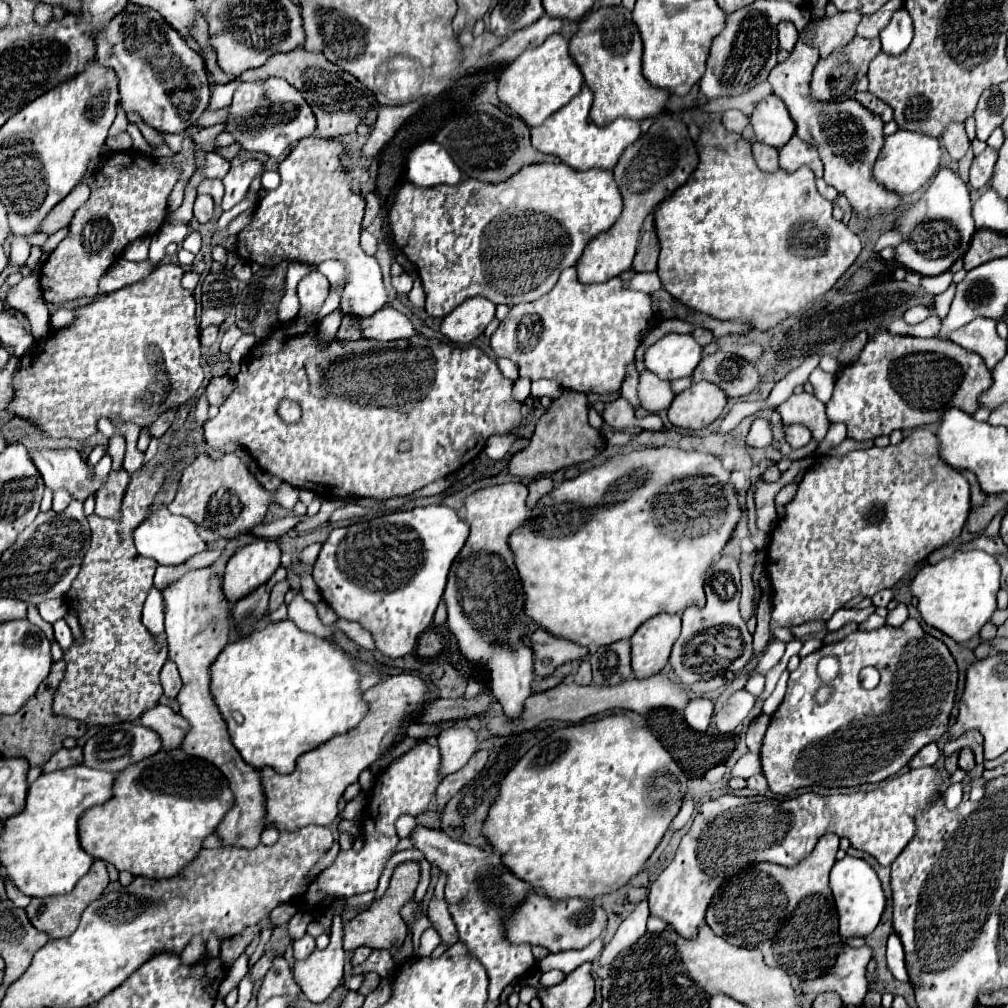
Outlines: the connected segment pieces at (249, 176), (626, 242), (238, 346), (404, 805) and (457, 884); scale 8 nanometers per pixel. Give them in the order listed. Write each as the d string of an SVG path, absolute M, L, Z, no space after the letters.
M245 161L229 169L229 173L223 177L223 185L225 185L225 197L221 203L223 211L229 211L233 205L237 205L247 195L251 181L261 171L263 171L263 163L259 161Z
M669 115L657 119L645 135L641 135L631 147L627 147L627 151L623 151L623 155L619 157L619 163L613 167L613 179L623 197L623 213L609 231L599 233L585 247L575 265L577 279L581 283L601 283L631 269L643 219L653 211L659 201L677 191L693 175L695 167L697 151L693 149L687 127Z
M243 335L243 337L235 343L235 347L231 349L231 353L229 353L231 361L233 361L233 363L241 363L241 359L247 355L247 351L251 351L253 343L255 343L255 337L253 337L253 335Z
M421 743L415 749L411 749L409 753L395 759L377 777L377 781L371 789L371 801L367 805L365 819L363 819L365 847L361 851L353 851L353 849L339 851L335 863L329 869L325 869L309 885L307 893L303 895L305 905L315 909L317 903L325 903L329 897L353 897L353 895L361 895L361 893L377 889L377 881L383 873L383 867L391 859L393 849L399 843L399 837L395 833L395 821L403 813L411 813L413 817L417 817L419 813L427 811L427 805L431 803L435 789L441 781L439 763L441 763L439 749L429 743Z
M417 825L411 833L413 847L423 851L425 859L439 869L445 869L447 885L445 885L445 901L449 903L449 913L457 925L459 939L467 945L469 953L477 957L489 975L489 1001L499 999L501 991L515 979L525 977L533 967L535 959L531 955L529 945L511 945L505 939L505 919L507 913L513 911L529 891L531 885L517 879L503 863L501 855L495 851L483 851L479 847L467 847L467 843L459 843L447 837L443 831L435 831L423 825Z

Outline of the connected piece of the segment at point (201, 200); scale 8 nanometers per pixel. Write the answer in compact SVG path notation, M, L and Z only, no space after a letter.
M197 195L193 217L195 217L199 223L207 223L207 221L211 221L211 217L213 217L213 207L215 207L215 205L213 205L211 195Z

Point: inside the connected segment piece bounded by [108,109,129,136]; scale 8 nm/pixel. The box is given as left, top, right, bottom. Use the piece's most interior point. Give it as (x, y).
(121, 122)

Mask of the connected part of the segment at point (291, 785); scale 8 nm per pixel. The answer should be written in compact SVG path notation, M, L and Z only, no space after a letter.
M401 673L387 677L385 681L373 685L363 693L365 703L369 705L367 715L361 723L343 733L335 735L317 749L307 751L297 759L295 771L289 775L279 775L271 767L263 767L261 783L265 793L265 827L273 825L279 831L293 831L305 825L329 825L337 817L337 801L343 791L359 779L359 773L371 767L381 755L389 751L399 739L401 727L407 723L407 713L417 711L425 705L427 687L417 675Z

